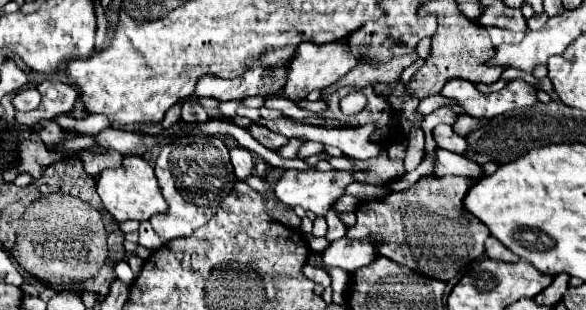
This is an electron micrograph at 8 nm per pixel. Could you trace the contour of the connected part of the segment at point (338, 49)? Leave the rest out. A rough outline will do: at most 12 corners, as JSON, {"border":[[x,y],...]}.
{"border":[[345,40],[301,42],[285,99],[305,99],[357,65]]}

